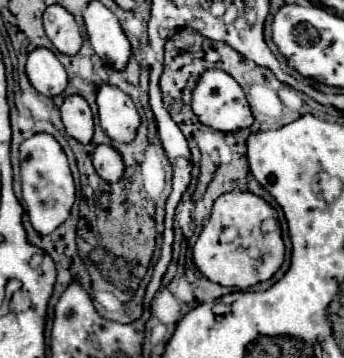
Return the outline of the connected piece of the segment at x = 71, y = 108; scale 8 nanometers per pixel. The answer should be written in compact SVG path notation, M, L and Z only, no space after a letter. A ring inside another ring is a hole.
M80 95L66 97L60 107L60 113L66 133L76 141L80 141L82 145L88 145L94 135L94 117L86 99Z

